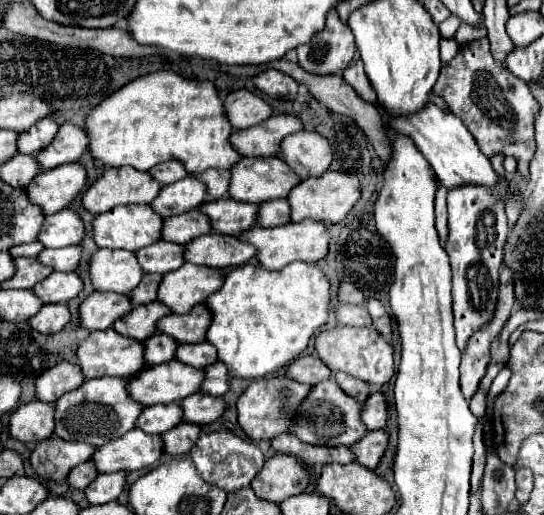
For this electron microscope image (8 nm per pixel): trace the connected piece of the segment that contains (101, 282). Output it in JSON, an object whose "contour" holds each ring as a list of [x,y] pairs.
{"contour":[[[100,249],[90,263],[90,279],[98,291],[132,293],[142,275],[136,255],[126,249]]]}

